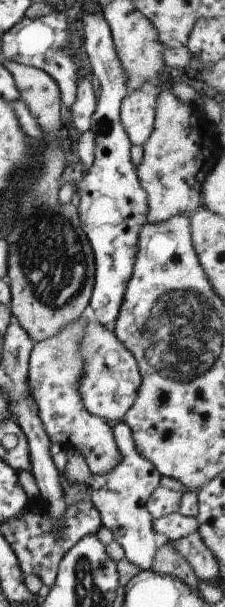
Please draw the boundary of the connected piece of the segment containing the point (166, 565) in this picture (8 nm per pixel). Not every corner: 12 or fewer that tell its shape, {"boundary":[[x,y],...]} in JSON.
{"boundary":[[165,540],[160,541],[152,570],[182,579],[198,590],[190,563]]}

